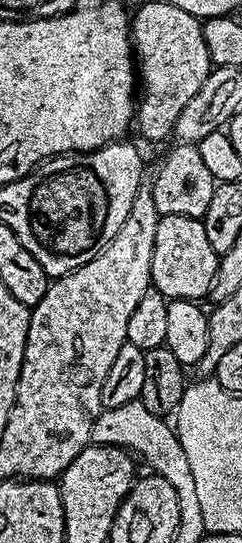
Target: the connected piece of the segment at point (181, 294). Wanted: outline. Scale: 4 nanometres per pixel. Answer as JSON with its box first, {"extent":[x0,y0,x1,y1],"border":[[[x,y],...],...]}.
{"extent":[151,214,219,301],"border":[[[179,214],[161,218],[159,230],[155,230],[155,250],[151,250],[151,284],[158,292],[164,294],[166,300],[204,301],[204,296],[208,297],[213,291],[218,263],[219,254],[215,250],[211,250],[204,219]]]}

